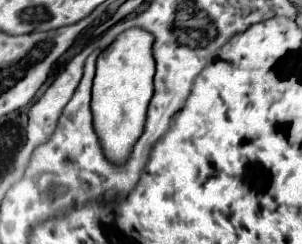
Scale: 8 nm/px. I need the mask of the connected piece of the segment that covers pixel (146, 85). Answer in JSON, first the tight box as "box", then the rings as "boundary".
{"box":[92,28,154,162],"boundary":[[[128,28],[124,34],[116,36],[116,40],[100,52],[96,62],[96,78],[92,88],[92,114],[94,114],[94,130],[100,134],[100,142],[104,144],[104,154],[112,162],[126,162],[134,142],[140,138],[144,130],[146,110],[154,92],[154,56],[152,56],[154,36],[142,28]]]}

